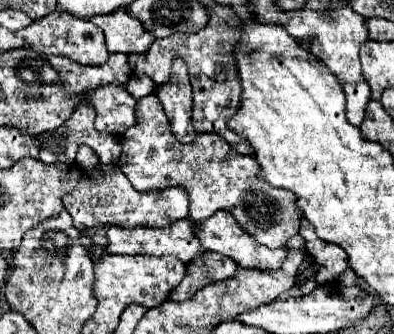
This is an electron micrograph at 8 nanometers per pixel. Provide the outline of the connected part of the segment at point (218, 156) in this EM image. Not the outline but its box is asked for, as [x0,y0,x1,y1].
[118,95,304,249]

